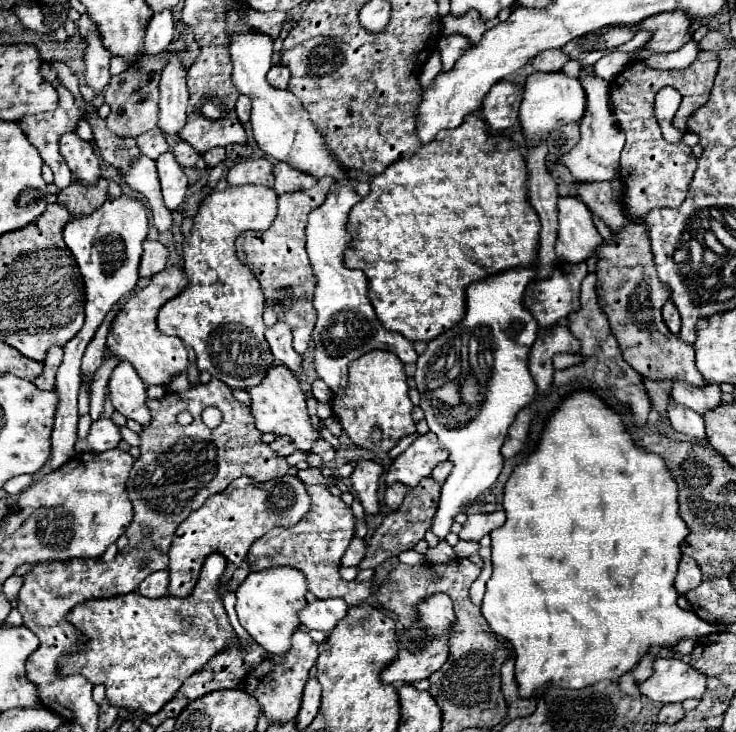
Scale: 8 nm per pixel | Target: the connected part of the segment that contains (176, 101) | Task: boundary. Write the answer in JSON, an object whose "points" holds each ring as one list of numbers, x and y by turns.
{"points":[[176,55,166,63,160,79,160,121,158,127,170,137,178,137,180,129,186,125,188,109,188,87,186,71]]}

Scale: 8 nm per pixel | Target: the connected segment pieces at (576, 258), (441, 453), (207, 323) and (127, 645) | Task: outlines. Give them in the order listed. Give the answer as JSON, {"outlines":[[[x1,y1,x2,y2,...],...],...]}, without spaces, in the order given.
{"outlines":[[[560,197,558,223,556,255,560,261,582,263,604,241,592,221,590,209,576,197]],[[434,433,418,435,414,443,392,461,386,471,386,483,390,485,400,481,408,487,414,487,422,477,428,477,432,473,436,463,446,459,448,451,438,447,438,439]],[[240,185,240,187,226,187,222,191,214,191,200,205,194,217,192,235,184,245,184,273,188,277,188,285,174,299,166,301,156,317,156,325,162,333,176,335,194,349,196,367,200,371,208,371,212,377,220,379,232,389,252,387,254,383,258,383,258,379,262,379,264,371,268,371,268,365,274,365,268,343,264,339,264,331,266,331,262,321,264,295,252,271,238,261,234,241,244,231,264,231,272,225,276,217,276,197,278,195,272,189,262,185]],[[208,555,200,579,186,599,172,595,148,599,140,593,126,593,80,603,66,619,84,633,86,649,72,657,64,657,58,663,60,675,80,673,94,685,102,683,106,687,106,699,114,707,142,709,148,715,158,713,180,685,220,651,228,651,238,643,240,653,246,653,244,643,228,621,218,593,226,565,228,561,224,555]]]}

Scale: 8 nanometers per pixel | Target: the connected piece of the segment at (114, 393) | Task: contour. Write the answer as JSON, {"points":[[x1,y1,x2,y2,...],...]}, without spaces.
{"points":[[120,361,112,371,108,391,116,411,128,419,138,421,140,425,150,423,150,411,146,407,146,385,128,361]]}

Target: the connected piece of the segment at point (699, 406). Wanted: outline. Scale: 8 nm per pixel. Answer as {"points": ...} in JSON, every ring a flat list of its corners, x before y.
{"points":[[674,383,672,387,672,399,700,415,716,409,720,405,720,395,720,387,714,383,706,383,706,387,686,387,686,383]]}

